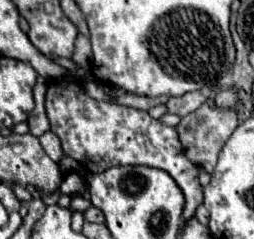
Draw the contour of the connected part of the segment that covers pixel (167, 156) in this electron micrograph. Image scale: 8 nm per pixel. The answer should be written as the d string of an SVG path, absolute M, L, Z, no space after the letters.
M63 76L49 82L45 108L47 118L51 122L51 132L59 136L63 152L77 160L81 166L85 166L89 172L99 174L111 166L125 164L161 168L171 174L171 178L179 184L185 194L185 220L189 220L195 214L195 208L203 202L203 188L197 180L199 168L189 162L189 158L183 154L175 128L163 126L159 120L153 120L147 112L89 98L79 88L77 80L73 80L73 76Z

